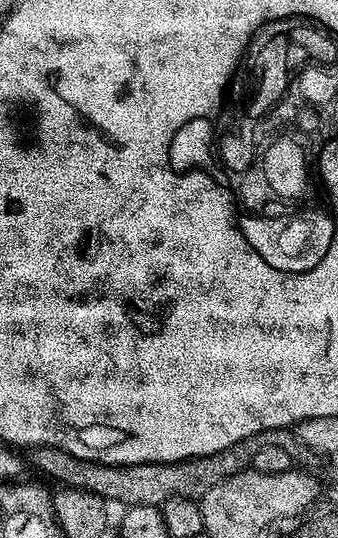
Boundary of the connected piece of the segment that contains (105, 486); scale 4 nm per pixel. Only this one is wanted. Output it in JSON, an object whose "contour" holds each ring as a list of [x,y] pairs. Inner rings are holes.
{"contour":[[[274,428],[258,432],[256,436],[241,438],[241,442],[233,442],[233,446],[225,446],[223,452],[208,456],[194,456],[191,460],[178,460],[168,464],[101,464],[97,460],[77,458],[60,448],[45,446],[32,447],[31,464],[39,472],[44,472],[59,486],[78,488],[83,492],[97,494],[103,501],[116,500],[122,506],[153,506],[158,508],[167,500],[176,498],[201,498],[213,486],[221,486],[229,478],[248,471],[257,450],[264,446],[281,446],[285,454],[289,454],[292,465],[303,470],[314,469],[314,464],[321,460],[320,453],[313,446],[307,446],[290,428]]]}

